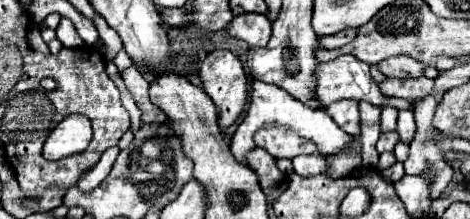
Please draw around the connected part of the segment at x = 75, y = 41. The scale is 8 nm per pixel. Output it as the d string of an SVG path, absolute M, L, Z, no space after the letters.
M62 19L62 21L60 21L60 25L58 25L58 29L56 29L56 37L58 37L58 41L60 41L64 47L70 47L70 49L84 45L84 41L82 41L80 35L76 33L76 29L74 29L74 25L72 25L70 19Z

